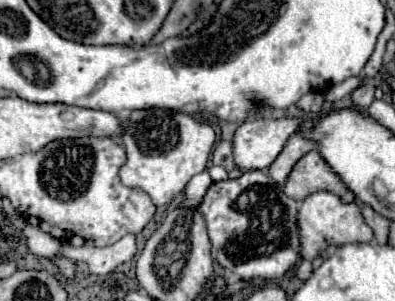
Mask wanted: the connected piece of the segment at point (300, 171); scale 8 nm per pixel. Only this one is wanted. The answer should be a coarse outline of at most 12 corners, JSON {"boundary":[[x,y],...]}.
{"boundary":[[312,149],[292,167],[282,191],[302,201],[330,191],[354,201],[344,181]]}

